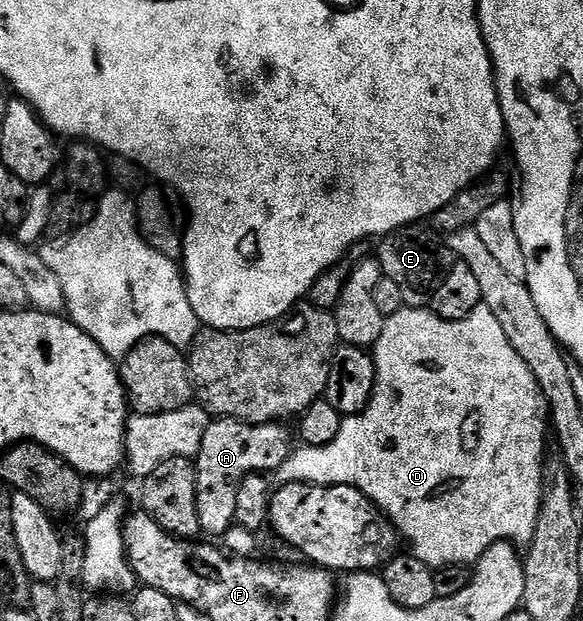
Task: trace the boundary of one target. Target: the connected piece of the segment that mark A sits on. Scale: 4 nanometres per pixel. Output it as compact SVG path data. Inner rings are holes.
M218 417L209 420L208 426L206 427L206 435L202 435L202 447L196 453L194 458L194 464L196 467L196 502L198 503L198 523L200 524L201 534L216 537L212 539L223 538L224 533L232 528L236 524L236 504L238 503L238 487L242 483L242 479L246 479L246 475L251 473L263 473L265 475L271 474L278 467L282 467L282 463L286 463L286 459L292 453L294 448L294 442L292 442L292 433L288 430L289 426L284 423L277 423L275 425L251 425L245 421L235 421L229 417Z

